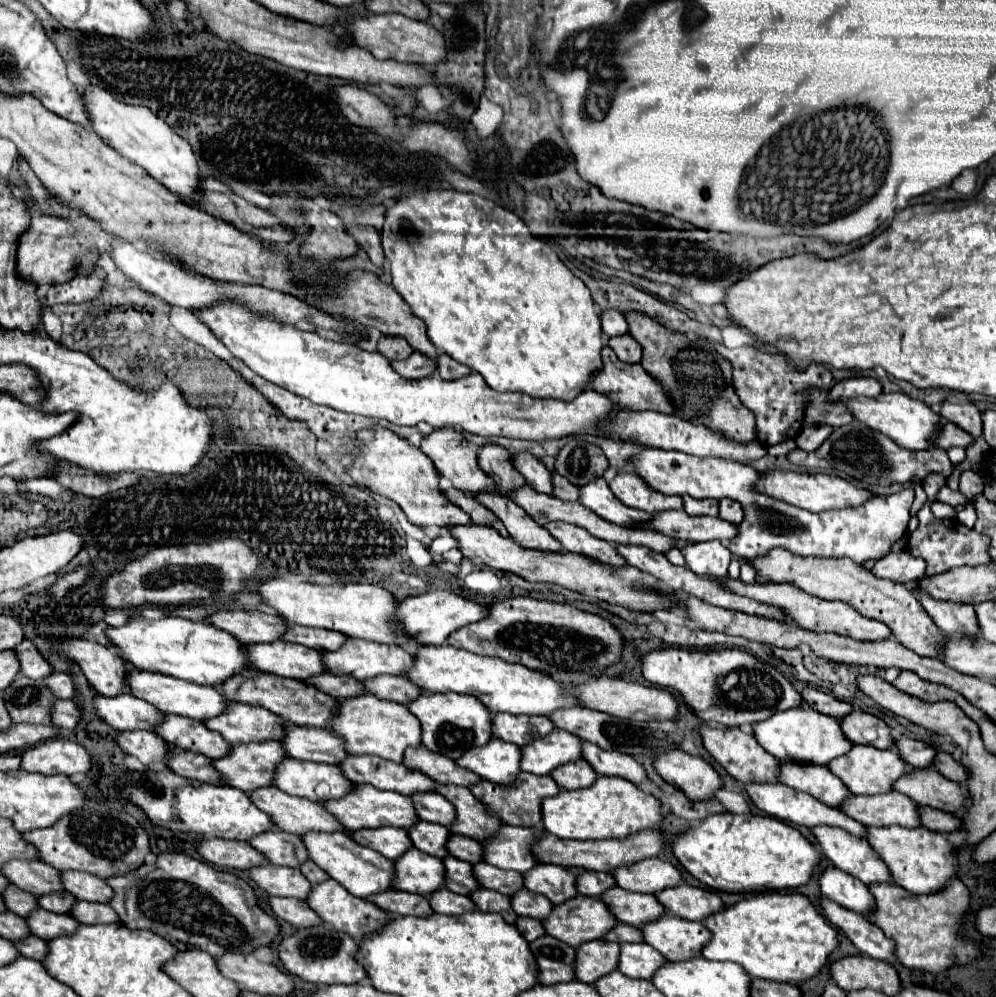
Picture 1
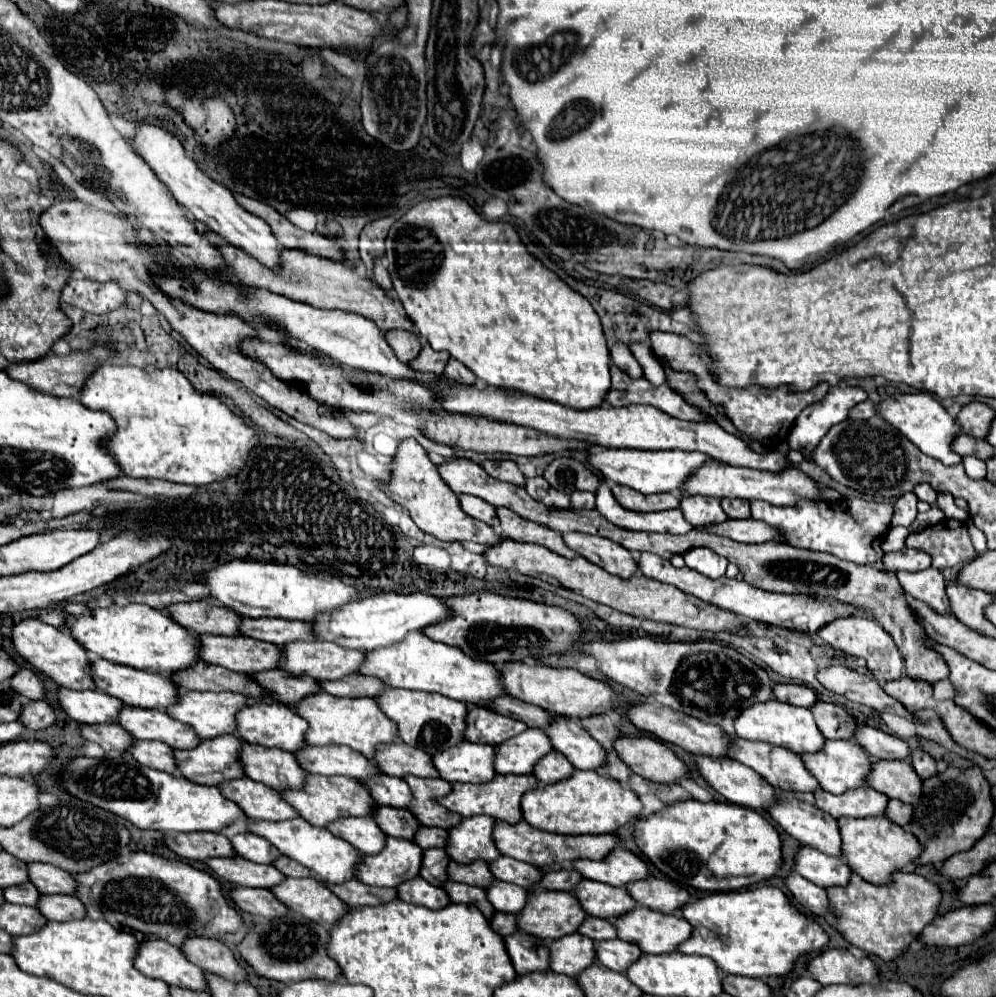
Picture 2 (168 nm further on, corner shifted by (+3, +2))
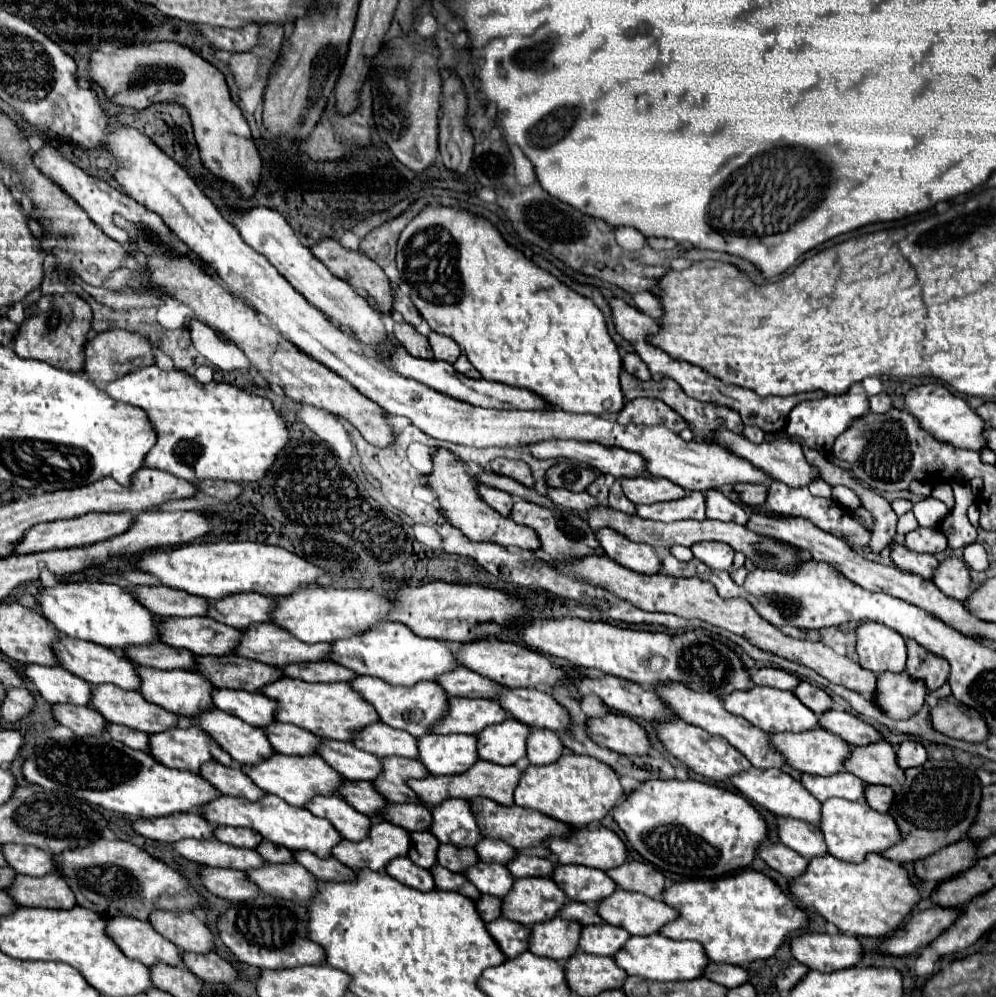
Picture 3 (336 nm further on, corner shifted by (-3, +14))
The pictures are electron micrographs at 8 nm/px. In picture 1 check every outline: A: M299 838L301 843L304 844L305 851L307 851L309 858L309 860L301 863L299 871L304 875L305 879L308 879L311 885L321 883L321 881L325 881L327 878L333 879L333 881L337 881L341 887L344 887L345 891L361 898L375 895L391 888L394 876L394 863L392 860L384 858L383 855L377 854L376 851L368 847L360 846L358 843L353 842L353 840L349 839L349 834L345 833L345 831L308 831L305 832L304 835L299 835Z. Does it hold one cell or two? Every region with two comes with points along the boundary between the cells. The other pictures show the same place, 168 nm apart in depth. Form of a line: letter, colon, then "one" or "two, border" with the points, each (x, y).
A: two, border (309, 860), (314, 862), (329, 877)

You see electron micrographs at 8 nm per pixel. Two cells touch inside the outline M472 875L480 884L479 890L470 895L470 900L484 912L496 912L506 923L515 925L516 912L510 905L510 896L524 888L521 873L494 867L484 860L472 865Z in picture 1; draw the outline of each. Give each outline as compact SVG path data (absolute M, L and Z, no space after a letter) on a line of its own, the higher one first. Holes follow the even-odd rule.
M484 860L472 865L472 875L480 884L480 888L495 891L505 896L514 895L516 891L524 888L521 873L494 867L485 863Z
M479 888L479 890L470 895L470 900L472 900L472 903L474 903L478 910L496 912L502 916L506 923L515 925L518 915L516 915L516 912L514 912L510 905L510 896Z

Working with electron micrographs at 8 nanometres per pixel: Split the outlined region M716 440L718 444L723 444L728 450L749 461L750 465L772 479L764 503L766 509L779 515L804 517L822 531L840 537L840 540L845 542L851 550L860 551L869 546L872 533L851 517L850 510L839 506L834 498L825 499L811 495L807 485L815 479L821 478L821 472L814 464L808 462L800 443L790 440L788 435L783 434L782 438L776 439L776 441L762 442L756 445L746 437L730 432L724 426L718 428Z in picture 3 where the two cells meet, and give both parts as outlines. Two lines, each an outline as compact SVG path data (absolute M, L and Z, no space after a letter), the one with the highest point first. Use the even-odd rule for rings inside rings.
M721 426L718 428L716 440L718 444L723 444L735 455L749 461L750 465L765 473L772 480L779 481L789 487L805 487L815 479L821 478L820 470L806 459L801 444L790 440L788 435L783 434L782 438L776 439L776 441L762 442L756 445L746 437L730 432L729 429Z
M779 481L770 482L768 486L767 499L764 503L766 509L774 511L779 515L791 517L804 517L806 520L813 522L819 529L832 536L840 537L840 540L851 550L860 551L869 546L871 542L871 532L867 531L856 519L851 517L850 510L844 506L839 506L834 498L822 498L811 495L807 486L792 488Z

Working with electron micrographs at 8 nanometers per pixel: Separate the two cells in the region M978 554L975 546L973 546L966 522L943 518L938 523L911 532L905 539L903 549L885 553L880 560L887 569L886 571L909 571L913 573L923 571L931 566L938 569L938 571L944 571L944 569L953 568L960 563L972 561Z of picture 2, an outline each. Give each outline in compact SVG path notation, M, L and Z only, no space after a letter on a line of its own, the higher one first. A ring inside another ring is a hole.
M950 518L911 532L905 539L905 546L928 553L931 566L938 571L972 561L979 554L966 522Z
M906 546L898 551L885 553L880 560L887 569L886 571L909 571L911 573L928 569L932 562L928 553Z

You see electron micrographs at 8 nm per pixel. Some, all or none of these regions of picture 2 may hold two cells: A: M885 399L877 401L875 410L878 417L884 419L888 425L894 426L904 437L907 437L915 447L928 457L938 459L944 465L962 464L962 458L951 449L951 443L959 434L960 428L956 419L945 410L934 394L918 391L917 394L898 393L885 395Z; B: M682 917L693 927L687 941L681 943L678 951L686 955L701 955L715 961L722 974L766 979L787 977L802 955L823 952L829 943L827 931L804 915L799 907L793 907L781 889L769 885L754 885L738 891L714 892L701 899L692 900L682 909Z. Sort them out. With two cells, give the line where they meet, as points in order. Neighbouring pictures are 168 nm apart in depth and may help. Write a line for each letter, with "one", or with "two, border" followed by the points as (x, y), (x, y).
A: one
B: one

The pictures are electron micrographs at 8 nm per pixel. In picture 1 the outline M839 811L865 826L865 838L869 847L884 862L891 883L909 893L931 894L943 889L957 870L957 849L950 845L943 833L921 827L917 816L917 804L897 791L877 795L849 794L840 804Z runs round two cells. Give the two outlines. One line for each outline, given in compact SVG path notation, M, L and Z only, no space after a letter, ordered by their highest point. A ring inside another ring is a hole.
M894 790L870 796L849 794L840 804L839 811L865 827L898 825L912 829L921 826L917 804Z
M898 825L888 827L865 827L865 838L869 847L876 851L884 862L891 877L891 883L909 893L931 894L943 889L957 870L957 849L950 845L943 833L936 833L924 827L906 828Z

